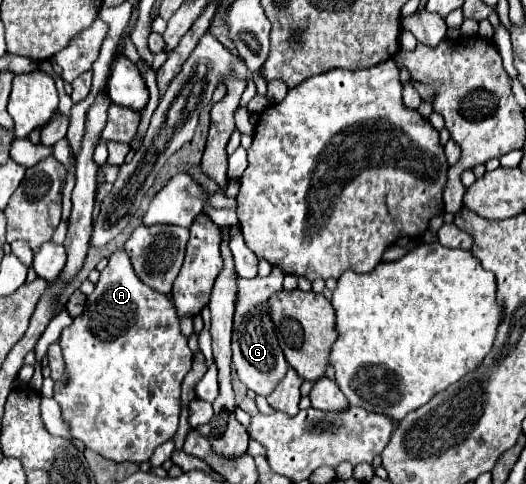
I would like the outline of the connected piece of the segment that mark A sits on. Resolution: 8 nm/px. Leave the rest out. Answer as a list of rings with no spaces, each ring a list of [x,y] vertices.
[[[124,250],[110,256],[108,266],[100,272],[94,292],[88,296],[86,308],[74,322],[64,328],[60,346],[66,364],[66,378],[54,382],[54,400],[62,408],[62,418],[70,426],[72,438],[84,442],[86,448],[114,462],[146,462],[152,452],[168,442],[178,430],[180,388],[184,376],[192,368],[192,350],[182,334],[174,304],[156,290],[150,290],[130,266]]]

